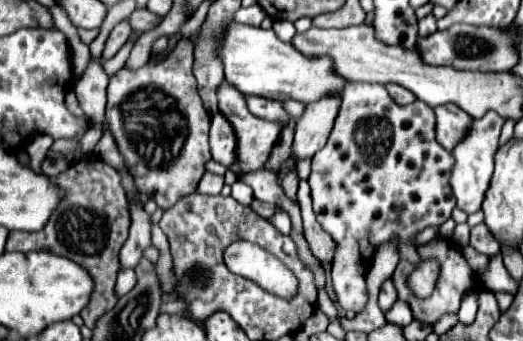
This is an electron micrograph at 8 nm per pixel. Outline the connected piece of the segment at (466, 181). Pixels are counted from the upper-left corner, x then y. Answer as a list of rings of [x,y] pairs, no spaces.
[[[494,113],[484,115],[482,119],[476,119],[474,127],[468,131],[466,139],[462,139],[462,143],[458,143],[458,147],[452,151],[456,163],[452,167],[450,183],[454,189],[454,197],[458,201],[458,209],[462,209],[468,215],[478,211],[482,205],[482,195],[486,193],[490,175],[494,171],[494,155],[498,149],[498,137],[500,137],[502,125],[504,125],[504,119],[498,119],[498,115],[494,115]]]

